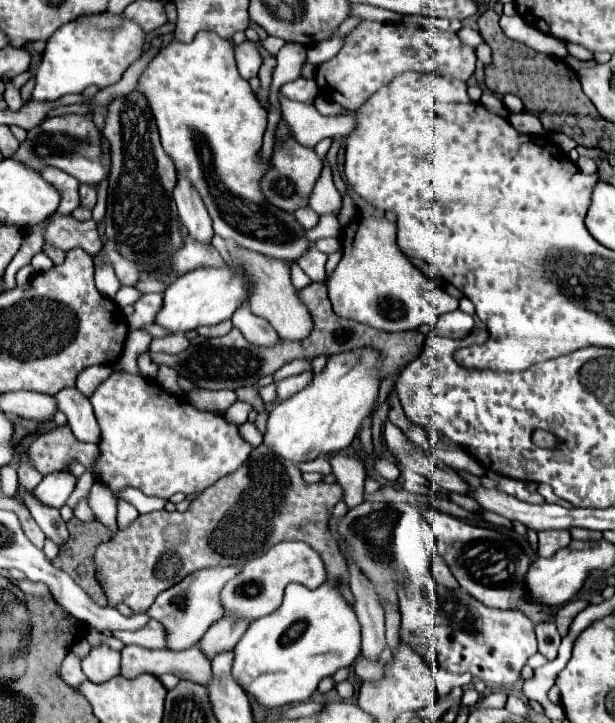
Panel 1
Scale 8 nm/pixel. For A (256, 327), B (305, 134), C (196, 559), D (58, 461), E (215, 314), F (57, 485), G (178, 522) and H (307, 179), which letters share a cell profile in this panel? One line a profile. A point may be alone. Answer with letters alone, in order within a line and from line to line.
A
B
C G
D
E
F
H

